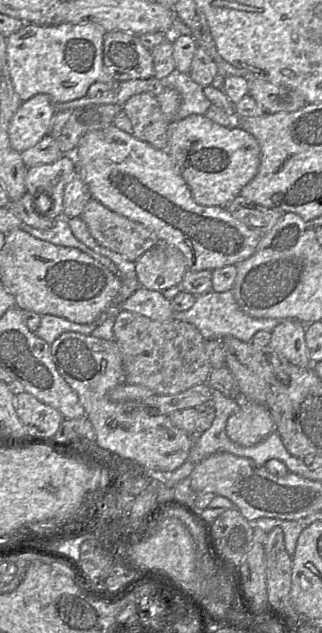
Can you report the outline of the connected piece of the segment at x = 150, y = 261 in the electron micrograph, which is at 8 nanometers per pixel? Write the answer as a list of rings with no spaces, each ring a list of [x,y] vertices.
[[[159,242],[137,260],[135,270],[141,287],[162,292],[181,283],[187,263],[176,247]]]

